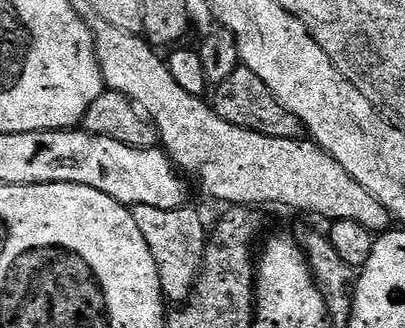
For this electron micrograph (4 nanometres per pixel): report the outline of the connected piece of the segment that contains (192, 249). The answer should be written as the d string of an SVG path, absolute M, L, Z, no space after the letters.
M183 205L177 210L146 206L132 207L135 224L139 224L139 232L143 232L143 240L147 240L147 248L151 248L151 256L159 272L161 292L170 303L177 302L173 304L188 302L205 259L207 226L205 230L204 220L195 211L189 209L188 205Z

